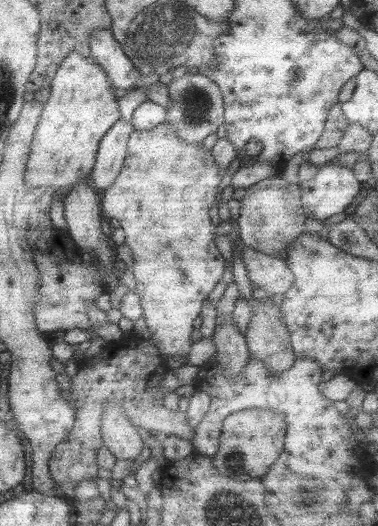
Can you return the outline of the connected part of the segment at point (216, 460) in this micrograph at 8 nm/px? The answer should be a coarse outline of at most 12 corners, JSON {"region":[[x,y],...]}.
{"region":[[245,409],[221,424],[220,474],[264,475],[282,451],[282,414]]}

